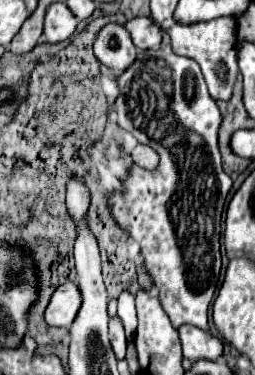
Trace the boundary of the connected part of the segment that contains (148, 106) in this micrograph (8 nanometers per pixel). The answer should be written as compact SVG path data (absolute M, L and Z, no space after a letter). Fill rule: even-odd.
M146 49L138 53L136 61L116 77L116 83L120 89L120 95L114 101L118 125L132 133L138 143L148 143L160 155L160 167L154 171L138 169L128 173L122 181L124 191L116 193L120 199L112 199L110 207L118 213L122 229L140 243L144 267L160 291L160 303L172 325L176 329L194 325L208 331L208 307L220 277L220 219L232 187L232 179L224 173L218 151L218 127L222 121L218 105L208 95L200 65L194 59L180 57L172 51Z

